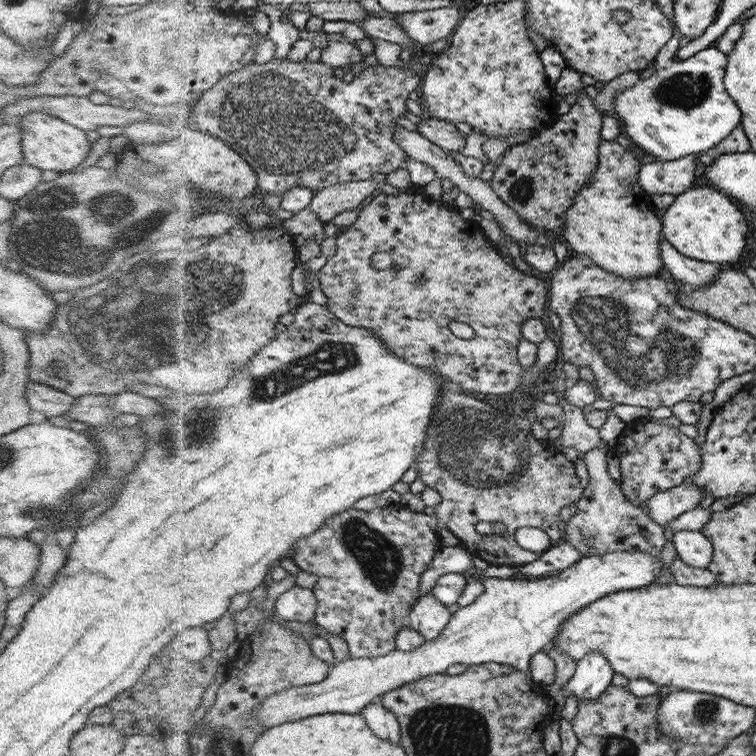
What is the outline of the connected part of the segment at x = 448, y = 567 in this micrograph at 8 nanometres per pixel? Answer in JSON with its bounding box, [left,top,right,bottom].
[418,546,475,602]

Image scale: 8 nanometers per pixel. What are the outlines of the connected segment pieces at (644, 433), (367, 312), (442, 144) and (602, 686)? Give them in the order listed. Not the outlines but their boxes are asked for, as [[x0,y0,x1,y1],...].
[[616,418,702,503],[318,185,544,394],[418,116,465,152],[563,650,614,700]]

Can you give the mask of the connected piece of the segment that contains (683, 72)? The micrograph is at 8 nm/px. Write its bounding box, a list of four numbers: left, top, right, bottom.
[614,26,741,161]

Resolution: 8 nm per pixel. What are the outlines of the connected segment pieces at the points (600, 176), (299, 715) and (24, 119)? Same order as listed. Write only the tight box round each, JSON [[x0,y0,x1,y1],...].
[[562,140,664,279],[252,551,664,732],[18,112,90,173]]

